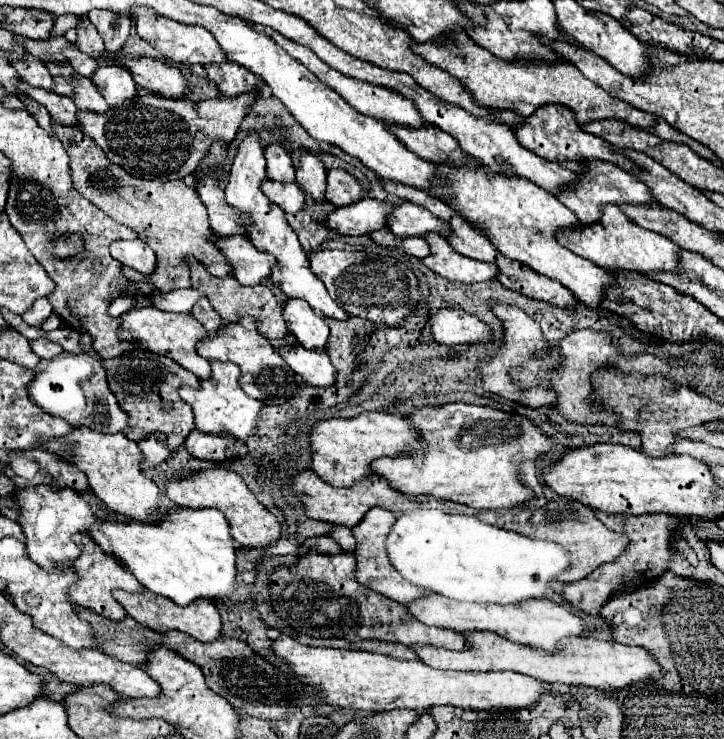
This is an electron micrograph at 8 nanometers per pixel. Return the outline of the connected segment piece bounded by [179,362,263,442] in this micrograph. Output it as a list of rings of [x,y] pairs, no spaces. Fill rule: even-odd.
[[[211,362],[213,376],[209,380],[201,380],[201,388],[181,388],[179,396],[193,408],[195,428],[205,434],[227,434],[235,440],[247,442],[253,428],[259,422],[259,414],[263,404],[251,396],[247,396],[241,388],[241,370],[237,364],[215,364]]]

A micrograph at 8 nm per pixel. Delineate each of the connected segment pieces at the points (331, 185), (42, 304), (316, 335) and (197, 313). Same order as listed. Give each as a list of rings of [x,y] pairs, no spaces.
[[[329,170],[325,200],[333,206],[349,206],[359,202],[367,194],[367,188],[345,170]]]
[[[37,300],[37,302],[33,304],[31,312],[25,312],[21,318],[23,318],[29,326],[39,326],[39,324],[43,324],[51,314],[53,314],[53,310],[51,310],[51,306],[47,304],[47,300]]]
[[[287,300],[283,304],[283,318],[301,346],[311,350],[327,348],[329,326],[305,300]]]
[[[207,298],[199,300],[199,304],[197,304],[197,308],[193,310],[191,316],[195,316],[207,328],[207,332],[217,332],[217,330],[221,330],[225,326],[223,318],[211,308],[211,304],[209,304]]]

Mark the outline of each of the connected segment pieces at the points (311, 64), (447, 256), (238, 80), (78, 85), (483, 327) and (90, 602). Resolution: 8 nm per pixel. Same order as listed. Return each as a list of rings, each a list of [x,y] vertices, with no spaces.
[[[257,26],[261,28],[261,32],[269,32],[269,36],[273,36],[273,40],[277,40],[277,44],[281,44],[281,48],[285,48],[285,52],[289,52],[293,58],[301,60],[301,64],[305,64],[313,74],[317,74],[317,78],[327,84],[331,90],[335,90],[345,102],[349,102],[359,114],[363,116],[371,116],[371,118],[377,118],[377,120],[383,120],[383,122],[389,122],[389,124],[397,124],[397,126],[409,126],[409,128],[425,128],[427,122],[423,120],[421,112],[417,110],[415,102],[405,98],[403,94],[391,90],[391,88],[385,88],[385,86],[379,86],[379,84],[371,84],[371,82],[365,82],[365,80],[357,80],[357,78],[351,78],[351,76],[345,76],[337,70],[333,70],[331,66],[327,66],[323,60],[319,60],[315,56],[315,52],[311,52],[309,48],[297,44],[297,42],[291,42],[291,40],[285,40],[279,32],[273,32],[265,26]]]
[[[429,234],[425,240],[431,246],[431,256],[423,258],[421,262],[431,268],[435,274],[451,280],[451,282],[489,282],[499,274],[499,268],[489,262],[477,262],[453,250],[453,246],[439,234]]]
[[[235,62],[225,64],[205,64],[207,76],[211,82],[217,84],[223,96],[239,96],[243,92],[261,90],[263,82],[259,76],[255,76],[245,66],[239,66]]]
[[[75,74],[71,82],[75,84],[73,102],[77,104],[79,110],[89,110],[89,112],[95,112],[95,114],[107,114],[109,104],[101,96],[101,92],[97,90],[97,86],[93,84],[91,78],[83,78],[83,76]]]
[[[439,310],[429,322],[435,342],[447,348],[489,342],[493,336],[493,330],[483,320],[465,310]]]
[[[77,536],[77,546],[81,548],[81,556],[73,562],[75,572],[79,574],[79,582],[71,588],[71,600],[83,608],[91,608],[101,616],[107,616],[111,620],[123,620],[125,618],[125,608],[121,608],[121,604],[113,598],[113,590],[121,588],[121,590],[129,590],[129,592],[145,592],[145,586],[141,586],[137,582],[137,578],[121,566],[121,562],[107,554],[101,552],[101,548],[97,546],[97,542],[89,536]]]

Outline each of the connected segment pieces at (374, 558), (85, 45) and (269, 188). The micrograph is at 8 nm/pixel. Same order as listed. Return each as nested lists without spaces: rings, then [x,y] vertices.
[[[373,508],[365,514],[365,520],[361,520],[361,524],[357,524],[353,528],[353,534],[357,538],[357,546],[355,546],[355,556],[357,556],[357,580],[361,584],[365,584],[367,588],[373,588],[375,592],[381,592],[383,596],[399,602],[399,604],[411,604],[415,600],[419,600],[421,596],[425,596],[425,590],[421,586],[413,586],[411,582],[407,582],[401,574],[395,572],[393,564],[389,562],[389,556],[385,552],[385,538],[389,534],[389,530],[395,524],[395,514],[385,510],[385,508]]]
[[[81,18],[79,24],[77,24],[77,46],[83,54],[91,56],[91,58],[97,58],[101,54],[105,54],[105,46],[103,46],[103,40],[101,36],[97,34],[97,30],[93,28],[93,24],[89,24],[87,18]]]
[[[267,180],[263,184],[263,192],[269,196],[273,204],[277,204],[287,214],[297,214],[305,206],[305,194],[295,182]]]

